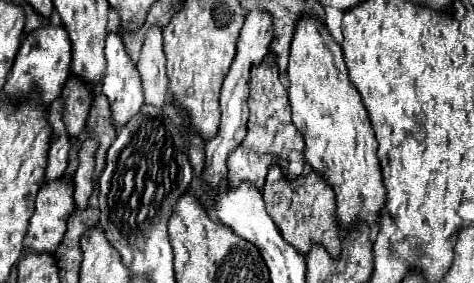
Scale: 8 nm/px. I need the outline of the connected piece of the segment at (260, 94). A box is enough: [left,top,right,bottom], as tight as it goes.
[227,51,305,187]

